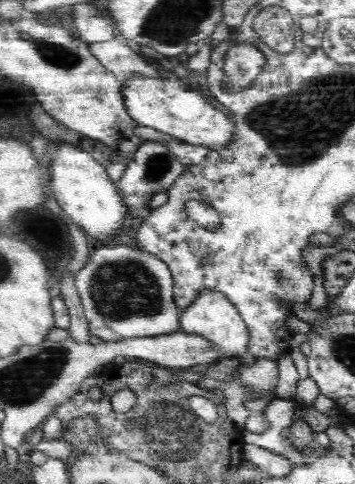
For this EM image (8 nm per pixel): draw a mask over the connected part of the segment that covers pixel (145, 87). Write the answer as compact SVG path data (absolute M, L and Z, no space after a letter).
M166 75L156 79L137 76L122 84L119 93L126 113L140 126L158 130L183 142L218 150L234 135L234 123L222 111L206 102L206 93L190 81L180 81L175 76L166 78Z

